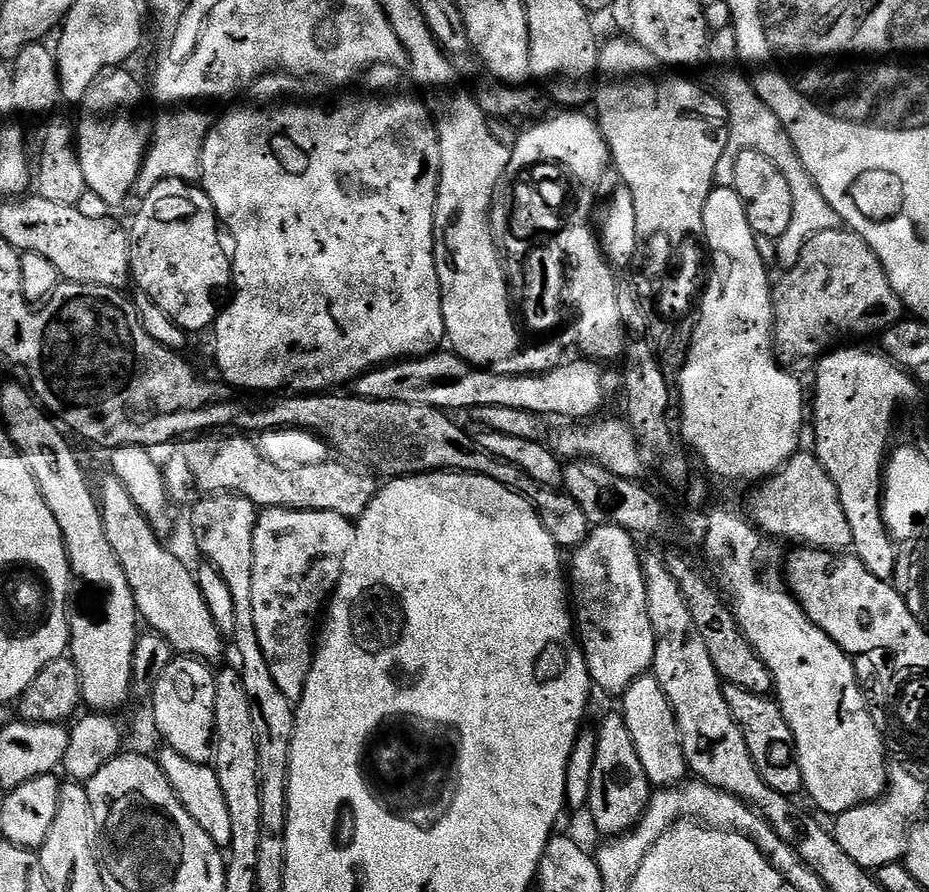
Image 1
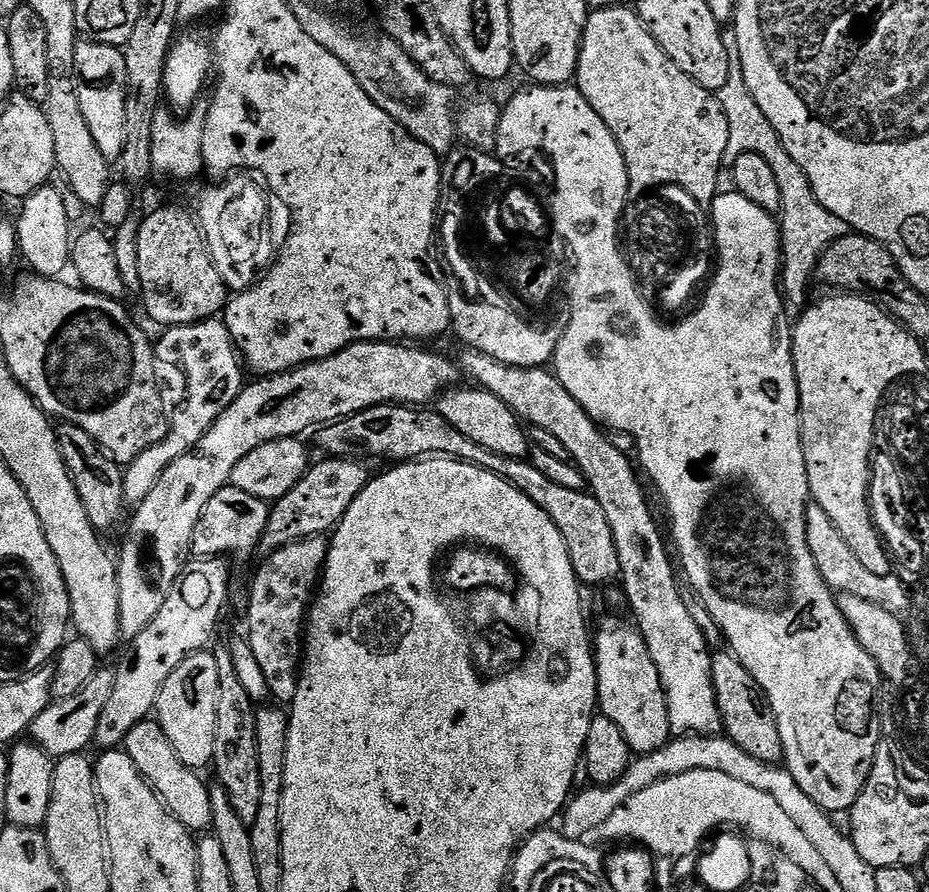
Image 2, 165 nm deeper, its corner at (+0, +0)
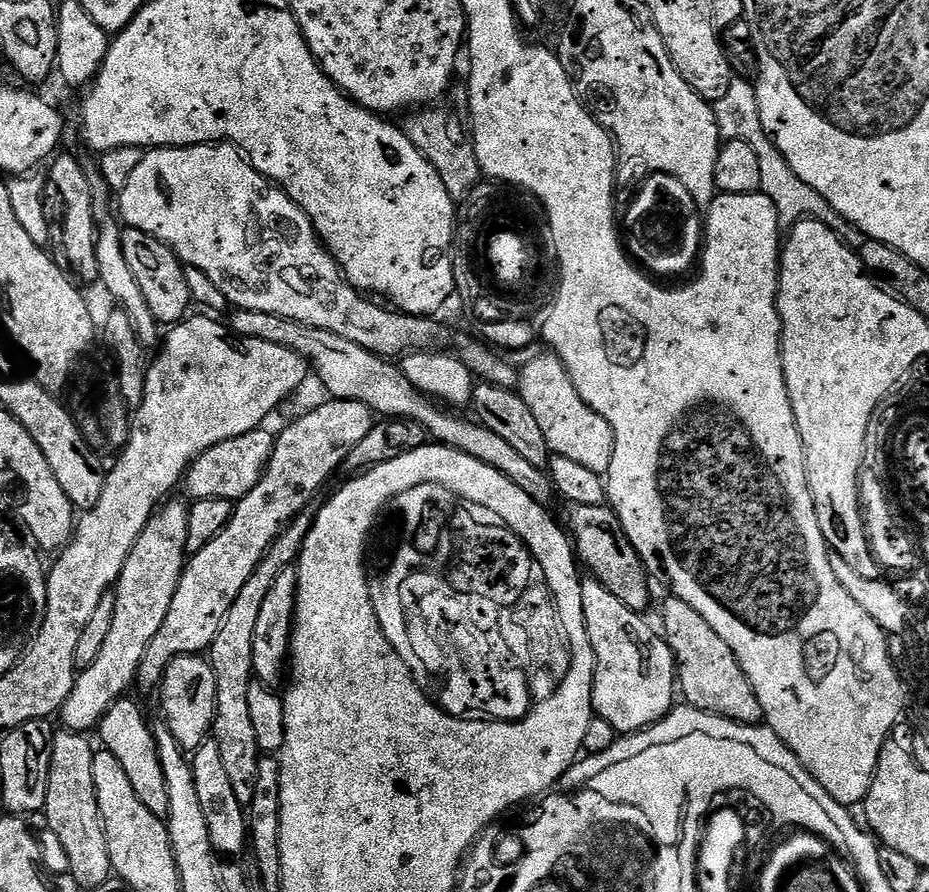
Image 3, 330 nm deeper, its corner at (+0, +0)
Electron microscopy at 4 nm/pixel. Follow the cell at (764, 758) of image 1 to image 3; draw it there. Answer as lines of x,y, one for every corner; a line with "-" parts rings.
669,595
667,599
660,612
659,627
676,660
678,692
681,697
684,695
683,703
739,724
759,725
764,719
762,702
758,702
758,694
754,694
754,686
750,686
750,678
746,678
746,670
742,670
734,650
726,646
714,626
710,626
694,606
677,596

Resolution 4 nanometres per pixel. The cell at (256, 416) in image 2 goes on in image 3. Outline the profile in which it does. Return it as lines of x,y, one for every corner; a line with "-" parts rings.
175,500
152,513
138,542
134,542
134,550
130,550
126,558
126,566
122,566
122,574
116,579
114,622
98,653
98,662
77,675
74,690
58,713
59,719
64,719
63,727
69,732
91,733
91,728
93,731
99,725
112,703
121,699
128,687
136,684
142,654
146,654
150,638
162,630
162,622
166,622
166,614
170,614
170,602
174,602
180,576
184,573
184,552
188,542
189,505

